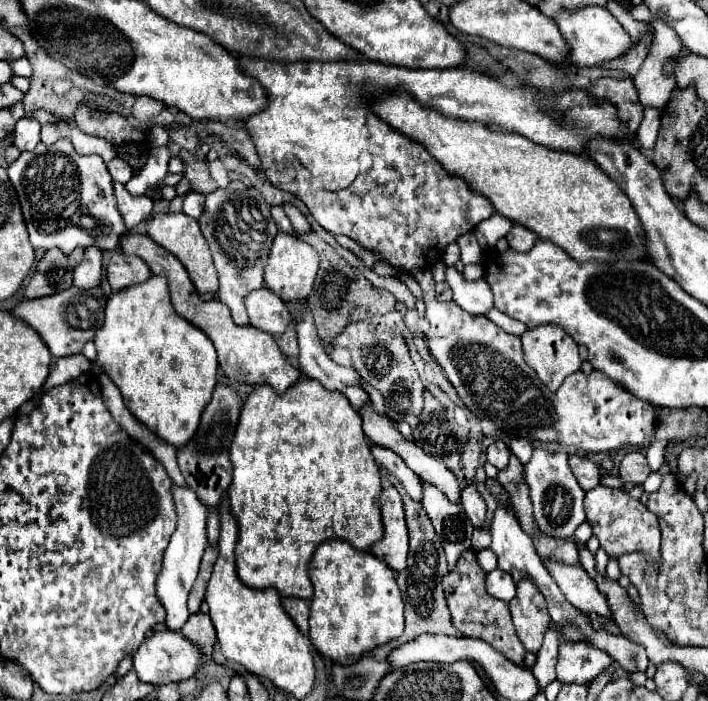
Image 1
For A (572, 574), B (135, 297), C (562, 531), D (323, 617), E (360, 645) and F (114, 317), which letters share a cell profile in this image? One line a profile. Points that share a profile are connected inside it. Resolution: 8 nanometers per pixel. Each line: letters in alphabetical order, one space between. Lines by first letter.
A
B F
C
D E

